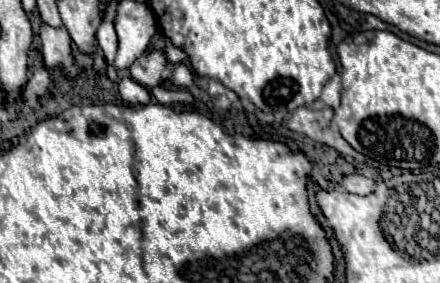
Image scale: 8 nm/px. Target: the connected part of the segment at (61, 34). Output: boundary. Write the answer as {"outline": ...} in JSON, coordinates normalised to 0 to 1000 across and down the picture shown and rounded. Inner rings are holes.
{"outline":[[[93,78],[89,120],[93,120],[93,148],[98,148],[93,191],[102,205],[102,226],[111,240],[139,240],[152,269],[170,269],[180,254],[180,240],[175,240],[166,184],[161,184],[161,134],[157,134],[152,99],[148,92],[120,99],[120,92]]]}

